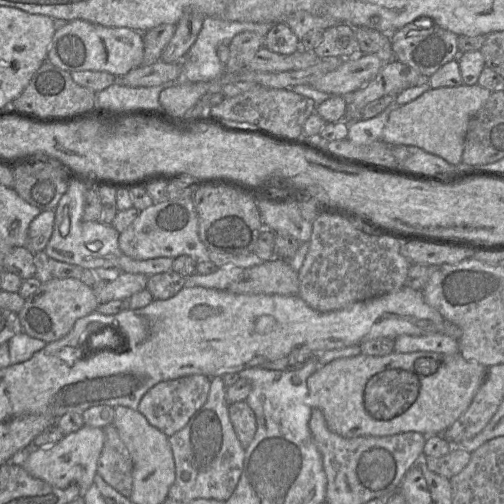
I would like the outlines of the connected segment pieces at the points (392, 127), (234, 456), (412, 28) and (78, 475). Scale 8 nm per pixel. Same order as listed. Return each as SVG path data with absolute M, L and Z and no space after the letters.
M478 84L430 88L415 100L391 111L381 140L387 145L415 146L458 165L462 159L468 123L485 105L490 94L488 89Z
M222 377L211 378L206 403L183 429L168 437L175 462L175 481L168 498L180 502L199 498L227 501L235 491L243 471L245 449L229 417L226 388Z
M432 21L410 23L391 34L390 41L394 59L427 77L446 63L456 60L460 54L457 47L458 35L435 25Z
M84 425L79 430L64 435L60 441L53 445L22 450L10 462L19 462L30 475L54 487L67 488L70 485L76 485L83 493L94 483L97 462L104 442L103 428Z

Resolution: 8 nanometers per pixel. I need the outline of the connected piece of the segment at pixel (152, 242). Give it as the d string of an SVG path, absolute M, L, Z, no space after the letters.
M192 198L168 199L143 209L134 221L120 233L119 248L135 260L157 257L176 258L187 255L197 261L209 261L209 250L198 235L198 216Z

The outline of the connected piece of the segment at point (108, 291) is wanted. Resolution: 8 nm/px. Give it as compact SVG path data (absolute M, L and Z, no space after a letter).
M121 272L114 280L97 280L92 287L100 303L116 299L129 299L147 287L148 276L141 273Z

